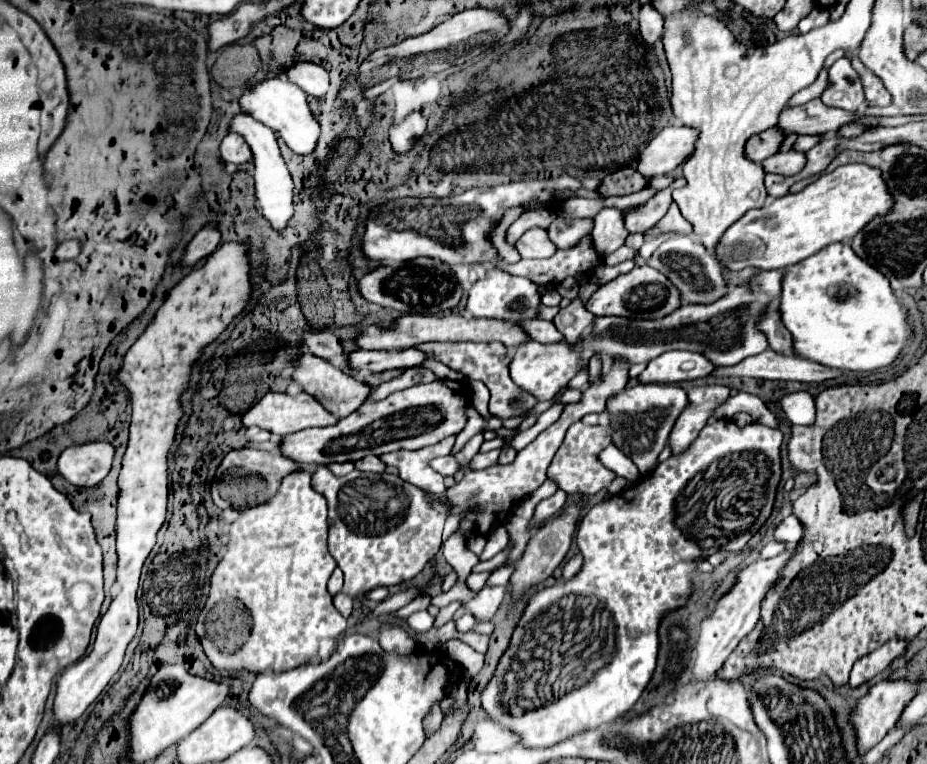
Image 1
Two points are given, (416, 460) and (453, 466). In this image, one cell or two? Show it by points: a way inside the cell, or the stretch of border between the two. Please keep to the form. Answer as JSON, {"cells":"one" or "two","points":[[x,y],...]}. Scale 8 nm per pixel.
{"cells":"two","points":[[444,477],[441,474],[437,473],[430,466],[430,462],[433,459],[436,459],[437,457],[449,456],[450,454],[452,454]]}

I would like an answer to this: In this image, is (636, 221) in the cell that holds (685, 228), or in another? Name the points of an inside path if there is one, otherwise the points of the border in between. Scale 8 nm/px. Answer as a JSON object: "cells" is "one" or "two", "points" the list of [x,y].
{"cells":"two","points":[[644,234],[644,232],[652,229],[665,217],[674,202]]}

